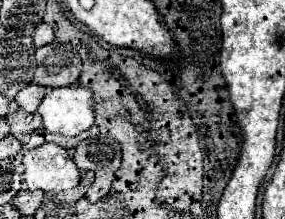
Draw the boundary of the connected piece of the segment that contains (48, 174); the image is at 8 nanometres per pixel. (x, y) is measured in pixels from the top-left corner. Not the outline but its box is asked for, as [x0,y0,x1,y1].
[22,143,82,193]

